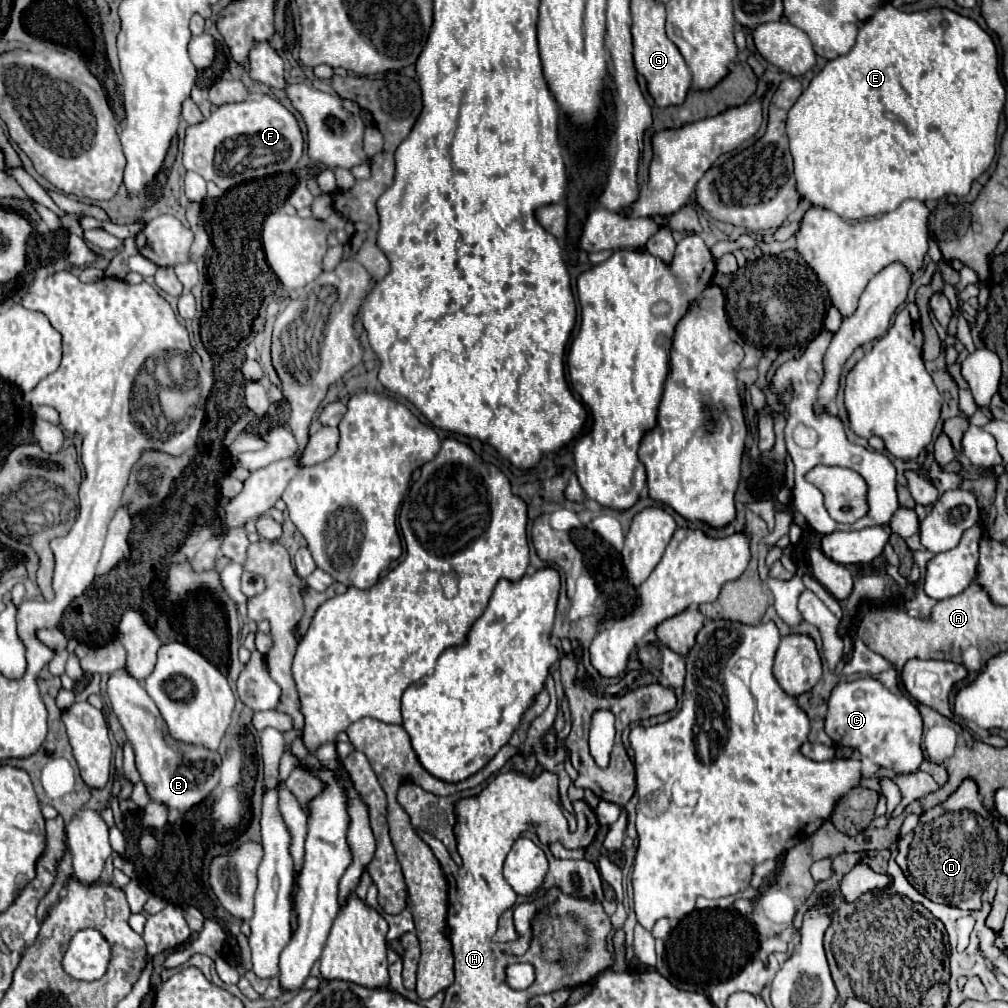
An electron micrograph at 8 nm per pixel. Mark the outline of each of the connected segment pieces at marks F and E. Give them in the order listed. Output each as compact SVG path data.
M270 96L218 106L210 118L190 126L184 140L186 170L214 182L220 190L228 190L252 178L292 172L302 154L304 134L296 116Z
M884 4L876 10L872 20L864 24L858 32L858 40L846 56L838 56L830 60L824 70L812 78L810 86L802 92L796 104L788 112L786 132L790 138L790 152L794 158L794 176L796 190L810 204L836 212L844 220L862 220L878 214L886 214L896 210L904 200L940 200L946 194L966 196L970 192L972 182L986 172L996 154L996 128L1004 108L1006 90L998 76L998 54L992 38L970 18L964 18L948 8L932 8L926 12L900 12L892 4Z

